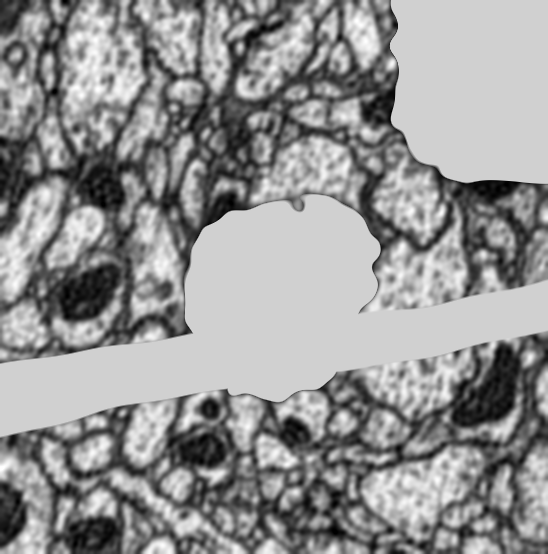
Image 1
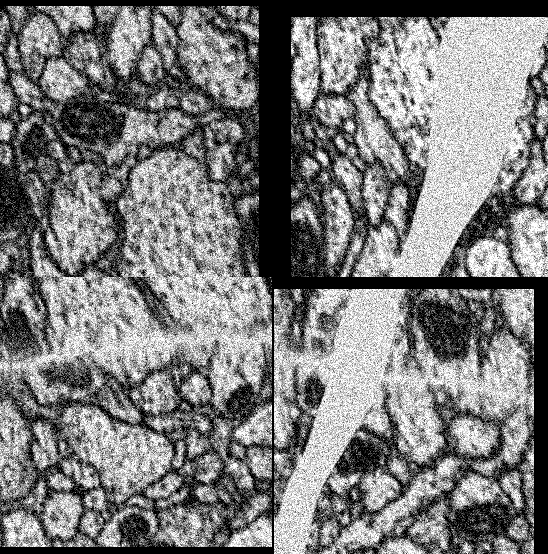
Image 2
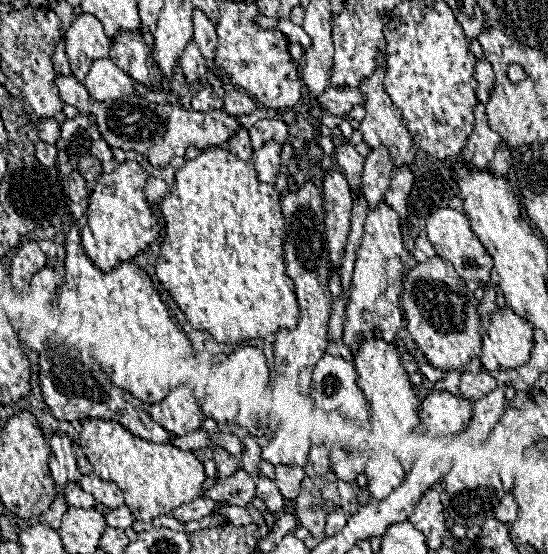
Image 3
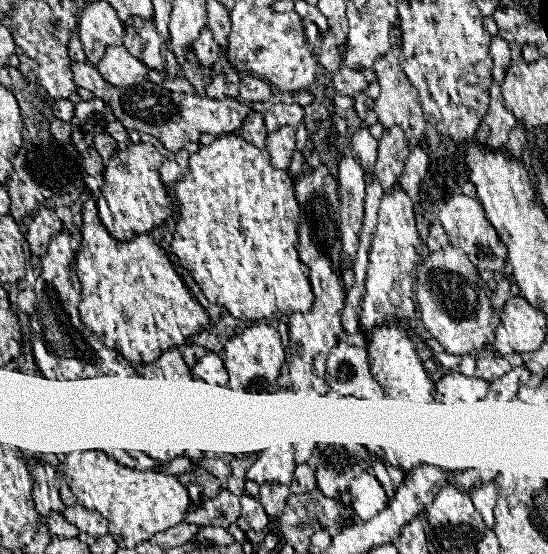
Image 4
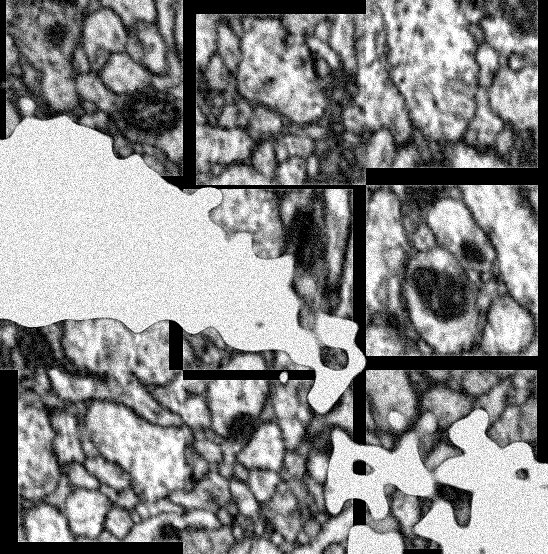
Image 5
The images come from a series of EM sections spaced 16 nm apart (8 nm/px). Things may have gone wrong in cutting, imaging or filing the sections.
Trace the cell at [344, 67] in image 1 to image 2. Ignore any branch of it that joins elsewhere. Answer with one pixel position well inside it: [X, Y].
[151, 66]

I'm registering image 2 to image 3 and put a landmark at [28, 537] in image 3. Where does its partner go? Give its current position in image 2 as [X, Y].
[9, 521]

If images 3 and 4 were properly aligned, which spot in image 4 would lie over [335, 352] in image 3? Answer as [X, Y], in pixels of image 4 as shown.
[349, 340]

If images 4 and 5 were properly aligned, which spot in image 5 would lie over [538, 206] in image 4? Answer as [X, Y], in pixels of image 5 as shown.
[526, 210]

